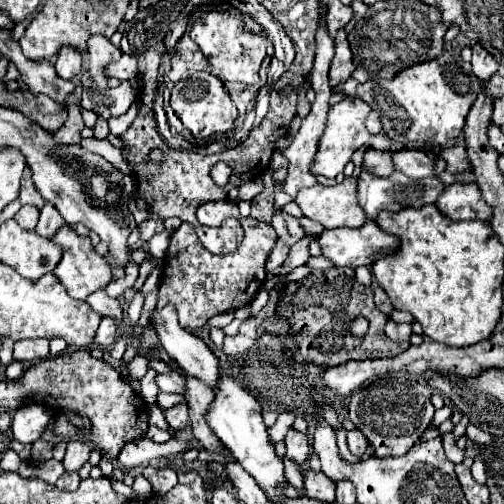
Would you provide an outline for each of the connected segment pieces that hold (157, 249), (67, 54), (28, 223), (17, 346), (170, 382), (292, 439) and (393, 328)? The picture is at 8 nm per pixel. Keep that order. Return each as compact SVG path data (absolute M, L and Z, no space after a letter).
M164 230L154 235L147 241L148 250L155 258L162 259L166 256L171 234Z
M64 47L56 57L56 73L62 79L74 79L82 67L82 53L74 51L72 47Z
M24 205L18 213L16 213L16 221L18 221L18 225L22 227L22 229L28 229L28 231L32 231L34 227L36 227L36 223L38 223L38 215L40 215L40 209L34 209L32 205Z
M26 339L14 343L14 361L42 361L48 359L46 339Z
M178 371L158 373L156 383L158 383L160 391L168 391L168 393L184 393L184 385L186 385L184 377Z
M290 429L284 437L286 443L286 455L292 457L298 465L302 465L308 455L310 455L310 445L308 445L308 437L296 429Z
M388 319L388 323L384 325L384 333L386 333L386 337L390 337L394 341L410 341L412 327L404 325L404 323L394 323L392 319Z

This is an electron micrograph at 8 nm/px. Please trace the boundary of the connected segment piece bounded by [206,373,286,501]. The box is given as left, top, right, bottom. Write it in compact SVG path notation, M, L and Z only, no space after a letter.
M222 373L222 381L218 381L218 389L214 391L214 401L206 411L206 423L210 425L212 433L232 451L238 463L256 479L256 483L262 487L270 501L282 497L278 485L286 483L284 465L282 459L276 457L274 445L268 441L260 405L232 375Z

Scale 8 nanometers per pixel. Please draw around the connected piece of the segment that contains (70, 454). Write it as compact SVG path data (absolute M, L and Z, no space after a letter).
M70 441L64 457L64 467L66 471L78 471L90 457L90 445L84 441Z

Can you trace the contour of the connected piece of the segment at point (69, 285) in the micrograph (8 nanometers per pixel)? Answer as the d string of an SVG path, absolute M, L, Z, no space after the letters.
M64 225L56 237L52 239L56 241L58 245L62 245L62 261L58 263L58 267L54 269L54 275L60 279L60 283L66 287L68 295L74 297L74 299L80 299L80 301L86 301L86 297L94 291L100 291L104 289L110 281L112 281L112 269L110 269L110 263L98 255L90 243L88 237L78 237L68 225Z

